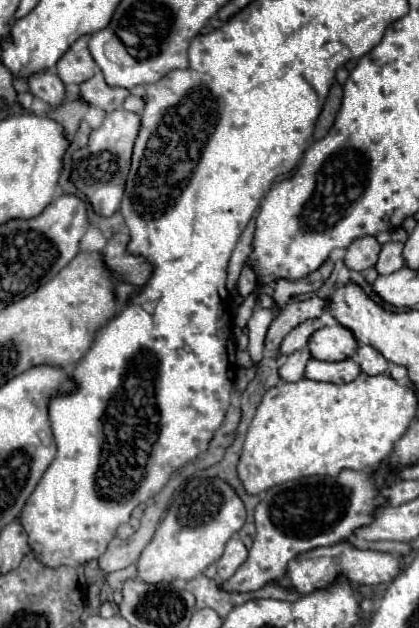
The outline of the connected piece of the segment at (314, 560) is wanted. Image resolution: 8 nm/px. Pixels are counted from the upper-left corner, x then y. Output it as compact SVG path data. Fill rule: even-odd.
M339 542L335 546L327 546L327 548L313 548L309 552L299 554L297 558L293 558L287 566L285 572L285 580L287 580L287 588L295 590L299 594L311 594L317 588L325 588L329 586L337 574L345 574L349 578L349 582L353 586L375 586L375 584L383 584L393 580L399 574L399 558L393 554L385 554L385 552L373 552L373 550L357 550L351 546L351 542Z

